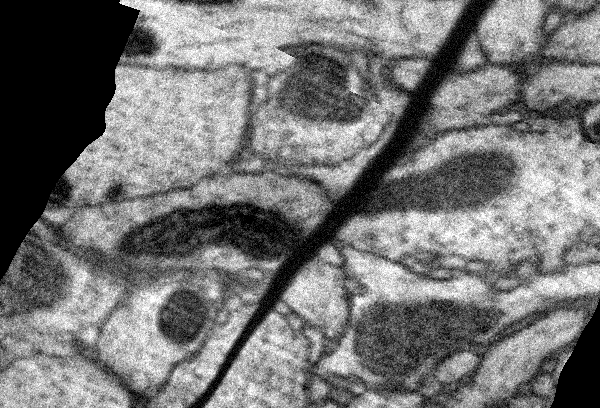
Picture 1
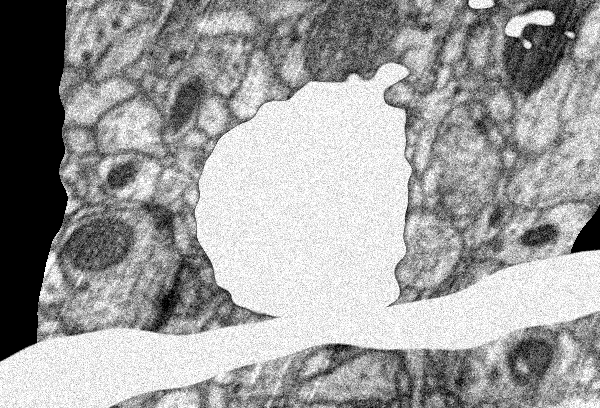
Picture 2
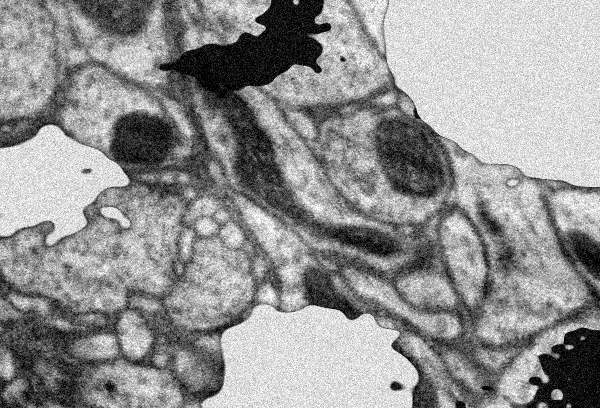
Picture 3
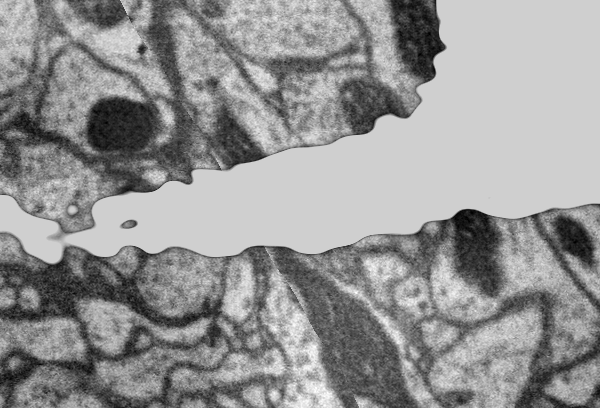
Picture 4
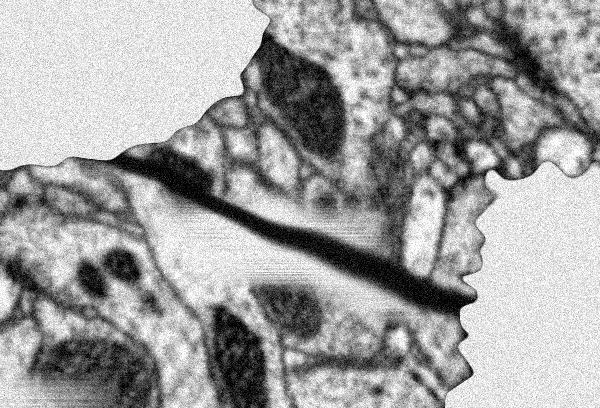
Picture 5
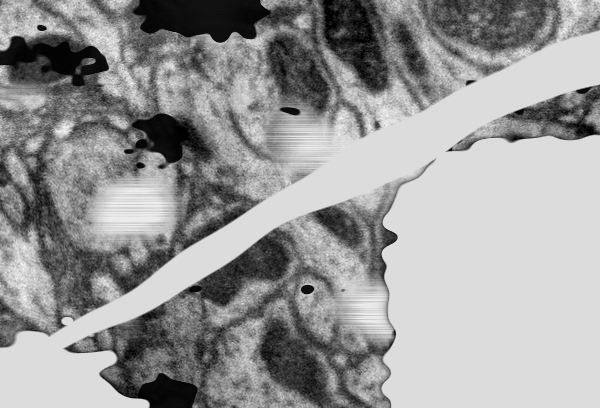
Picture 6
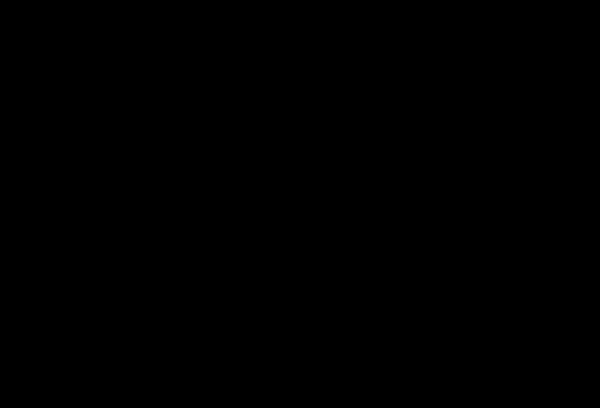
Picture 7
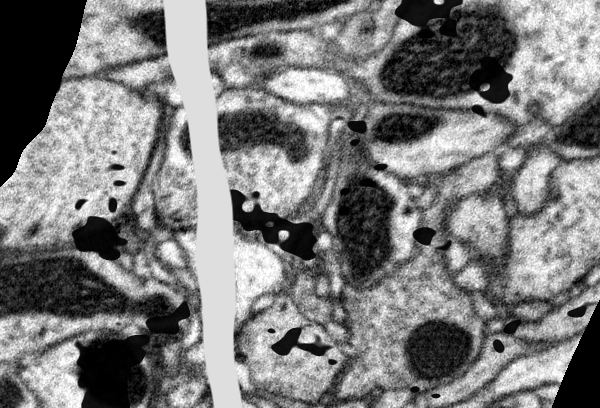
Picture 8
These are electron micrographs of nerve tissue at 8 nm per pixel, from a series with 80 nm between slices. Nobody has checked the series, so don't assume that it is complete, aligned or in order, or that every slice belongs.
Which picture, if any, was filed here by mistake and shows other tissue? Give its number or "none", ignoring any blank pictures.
2

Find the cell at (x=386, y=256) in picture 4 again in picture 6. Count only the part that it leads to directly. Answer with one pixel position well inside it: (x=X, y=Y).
(x=319, y=312)

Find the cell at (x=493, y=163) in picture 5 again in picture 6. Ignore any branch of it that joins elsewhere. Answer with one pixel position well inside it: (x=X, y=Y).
(x=105, y=287)

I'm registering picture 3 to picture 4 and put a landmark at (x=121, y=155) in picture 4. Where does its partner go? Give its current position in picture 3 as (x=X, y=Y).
(x=141, y=170)

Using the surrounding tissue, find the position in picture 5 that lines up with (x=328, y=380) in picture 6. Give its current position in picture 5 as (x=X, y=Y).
(x=269, y=71)

